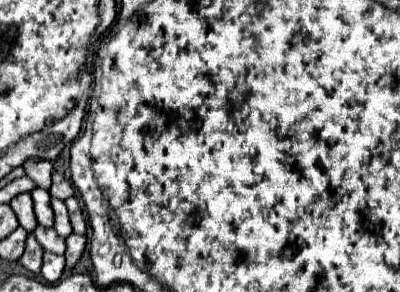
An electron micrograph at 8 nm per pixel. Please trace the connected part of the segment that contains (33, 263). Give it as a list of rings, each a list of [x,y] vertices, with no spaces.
[[[29,234],[29,236],[27,236],[25,252],[23,252],[23,256],[19,258],[19,262],[21,262],[27,270],[31,270],[33,274],[39,274],[39,272],[41,272],[41,264],[43,264],[43,254],[45,254],[45,250],[41,248],[41,244],[35,240],[33,234]]]

